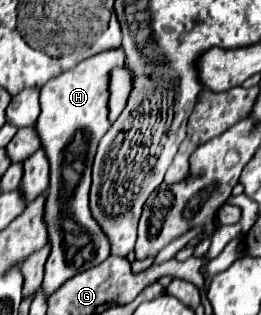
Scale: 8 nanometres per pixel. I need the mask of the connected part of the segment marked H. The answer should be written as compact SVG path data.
M108 49L66 69L40 91L42 113L36 121L42 147L50 161L50 187L46 199L46 225L52 251L46 263L42 293L50 297L70 277L96 267L110 255L110 241L94 221L88 207L90 169L98 141L108 131L108 81L116 67L124 65L124 49Z

